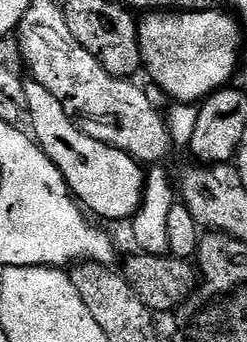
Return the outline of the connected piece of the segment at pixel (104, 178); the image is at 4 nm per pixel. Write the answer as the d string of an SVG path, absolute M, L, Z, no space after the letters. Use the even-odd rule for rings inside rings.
M30 78L25 83L24 108L28 113L28 124L30 120L32 139L54 163L56 170L60 170L60 174L66 179L66 185L80 201L81 207L87 213L95 212L106 220L129 221L142 205L142 193L146 186L143 165L79 130L70 121L68 114L64 114L64 106L60 106L60 102L56 102L56 98L52 98L52 94L48 94L44 86L40 86L40 82Z

